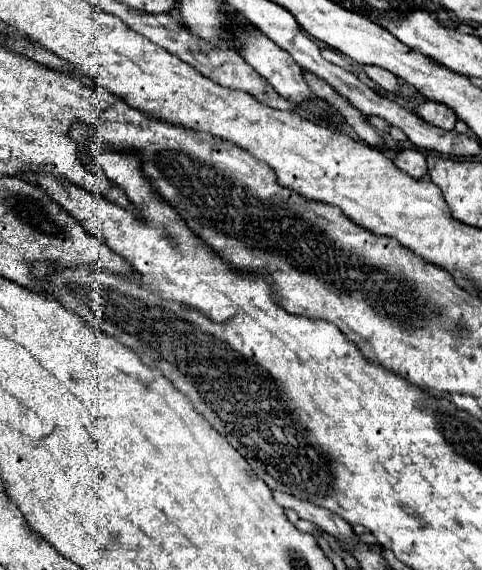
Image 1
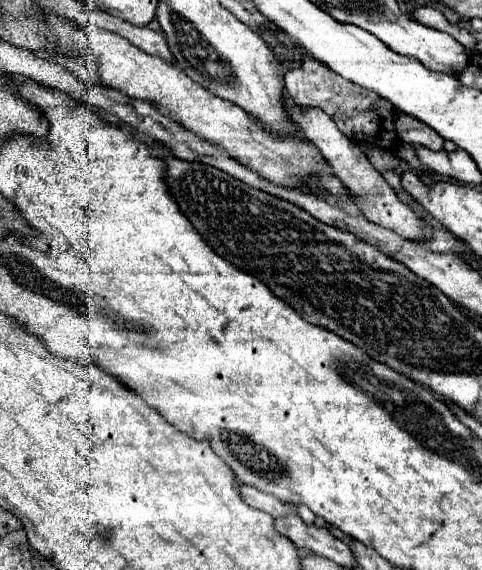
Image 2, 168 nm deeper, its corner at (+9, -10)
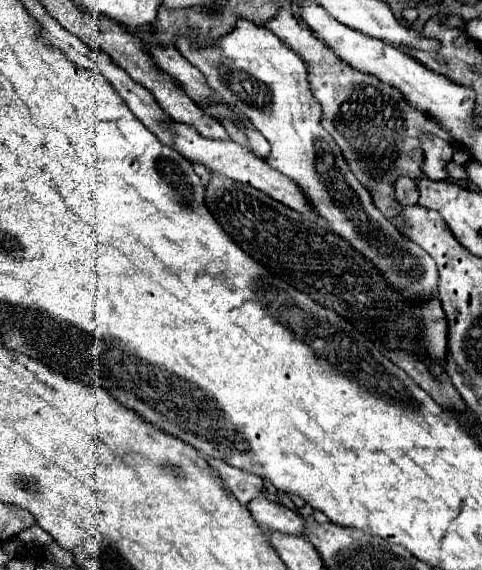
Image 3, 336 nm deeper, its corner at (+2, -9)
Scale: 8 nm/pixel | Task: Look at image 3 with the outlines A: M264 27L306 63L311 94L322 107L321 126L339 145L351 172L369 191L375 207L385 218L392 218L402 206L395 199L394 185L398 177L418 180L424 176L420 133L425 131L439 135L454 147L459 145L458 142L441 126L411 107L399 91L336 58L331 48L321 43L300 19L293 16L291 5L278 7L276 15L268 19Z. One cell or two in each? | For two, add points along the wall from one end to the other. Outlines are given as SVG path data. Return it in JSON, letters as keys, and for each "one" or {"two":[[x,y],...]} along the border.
{"A":"one"}

